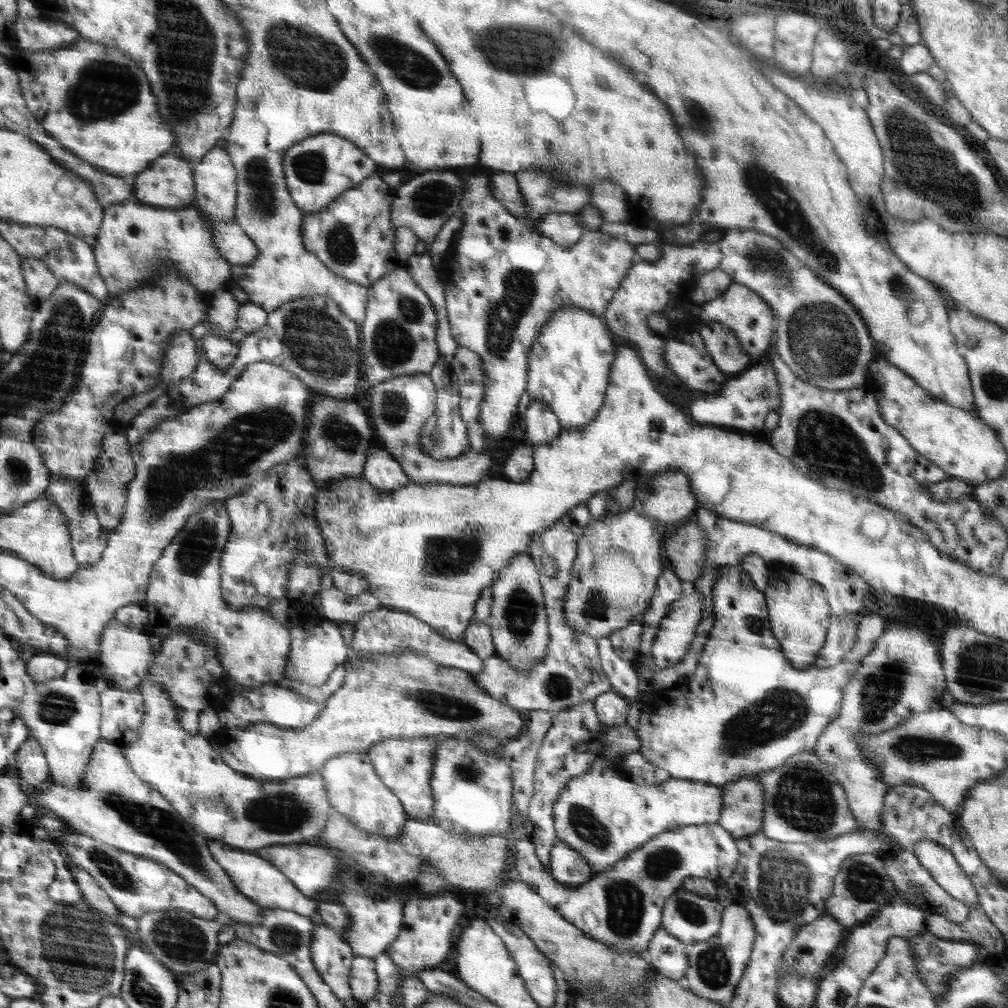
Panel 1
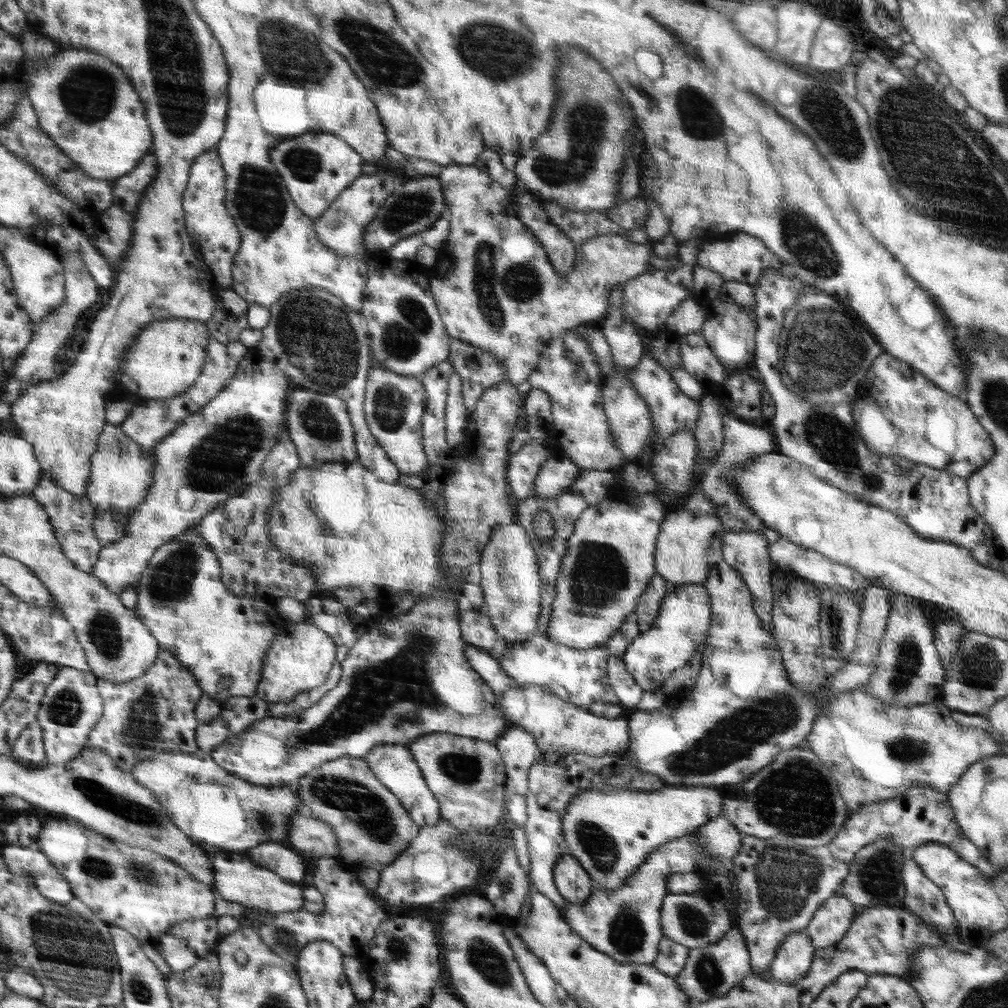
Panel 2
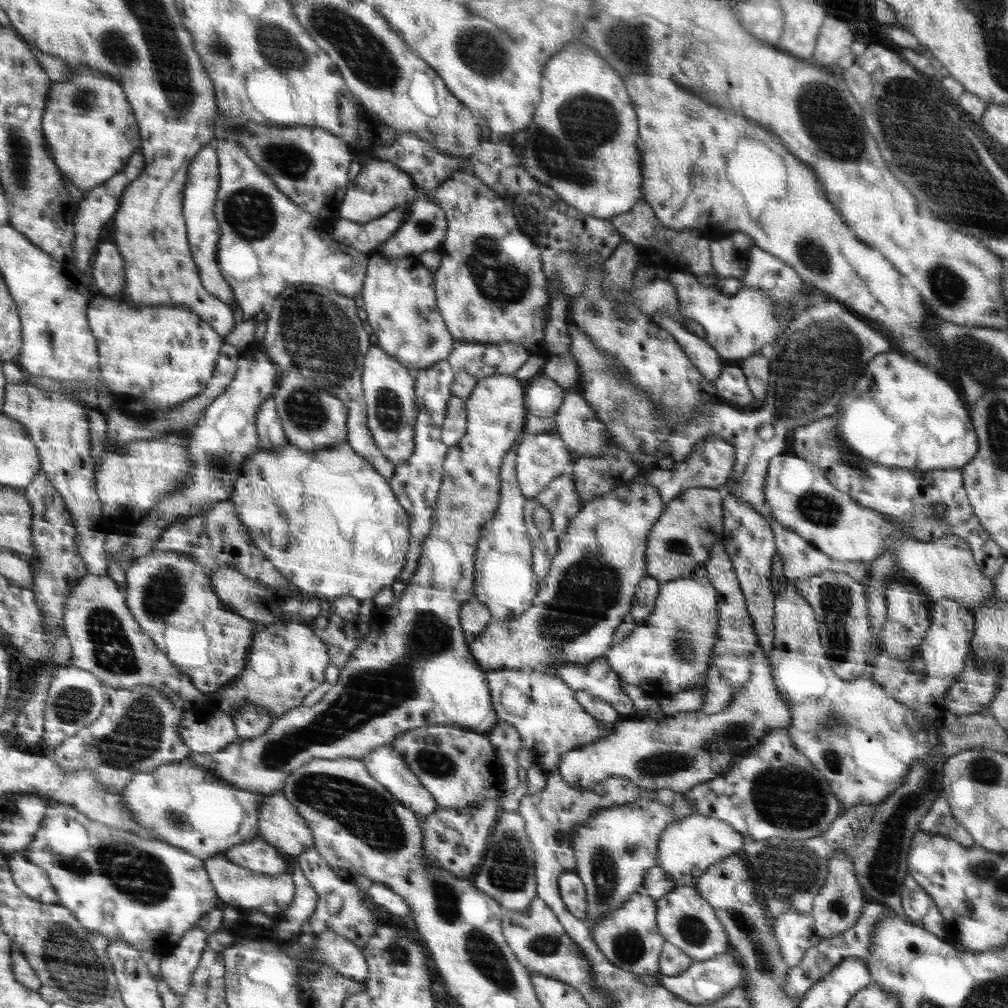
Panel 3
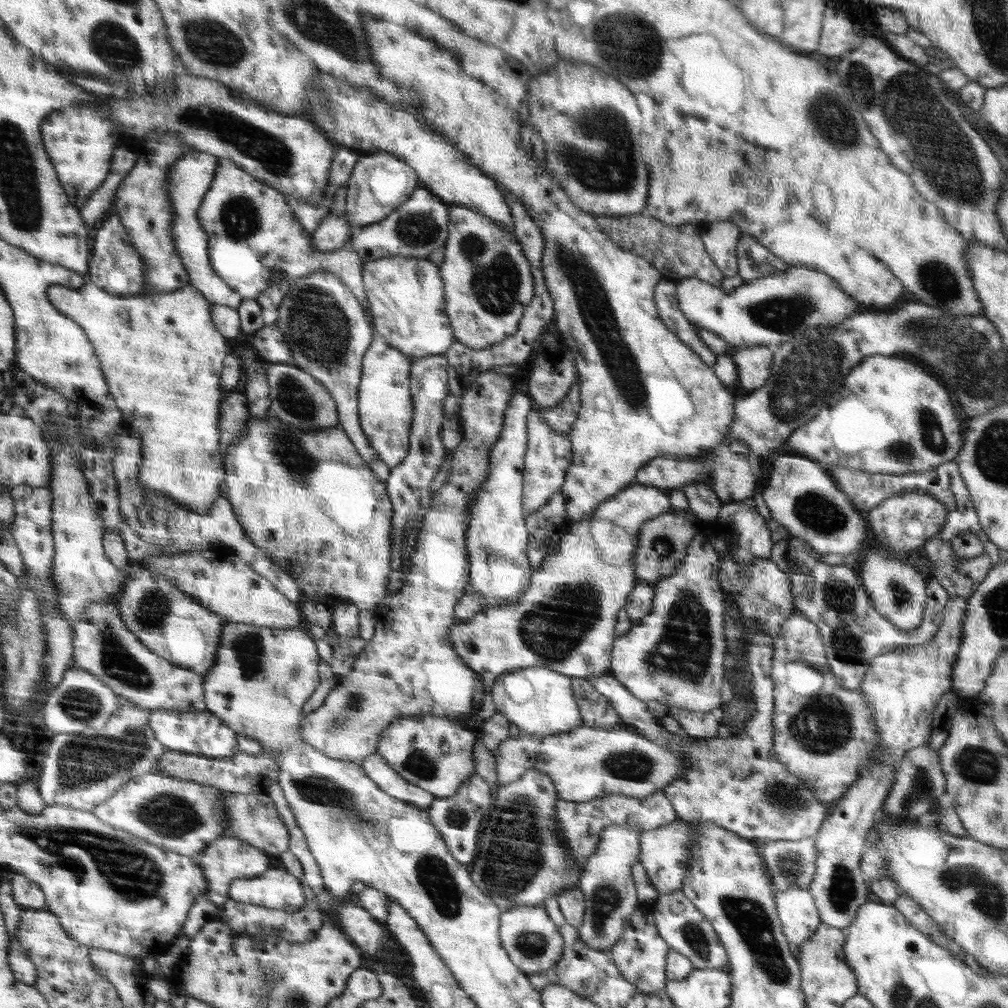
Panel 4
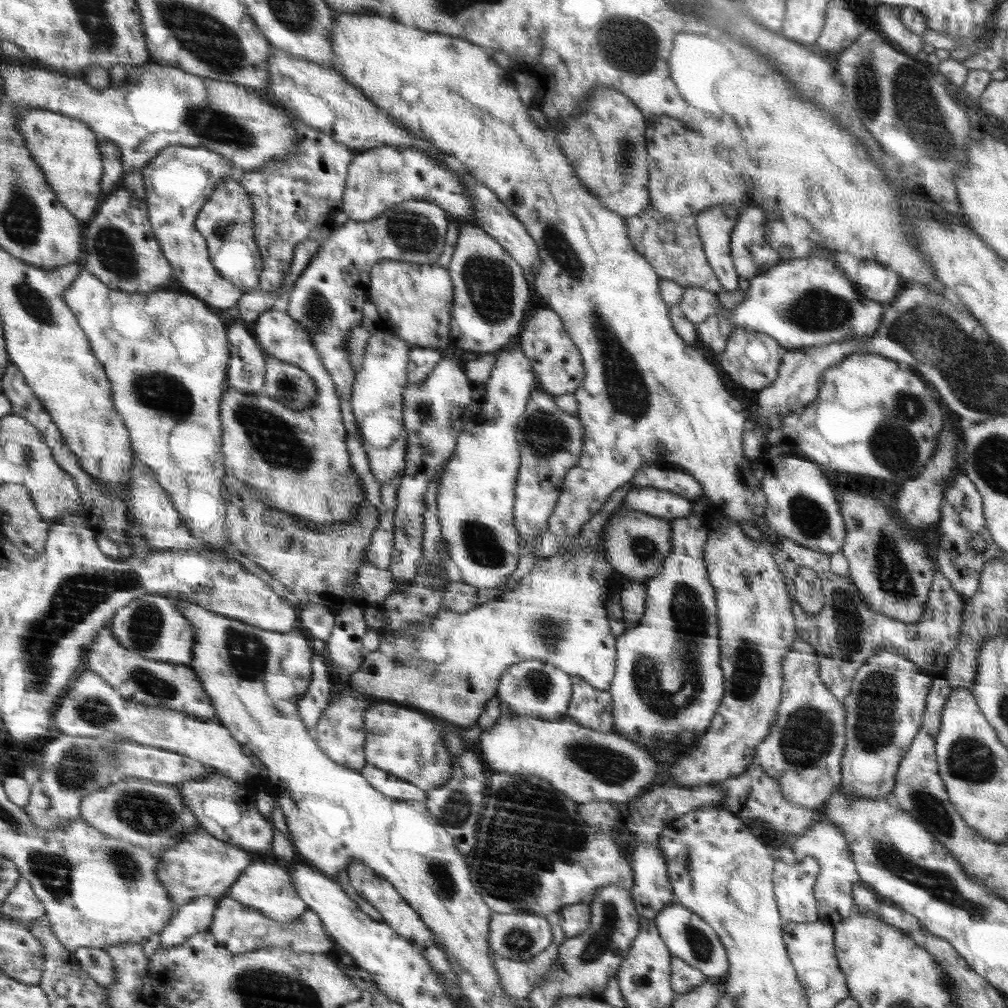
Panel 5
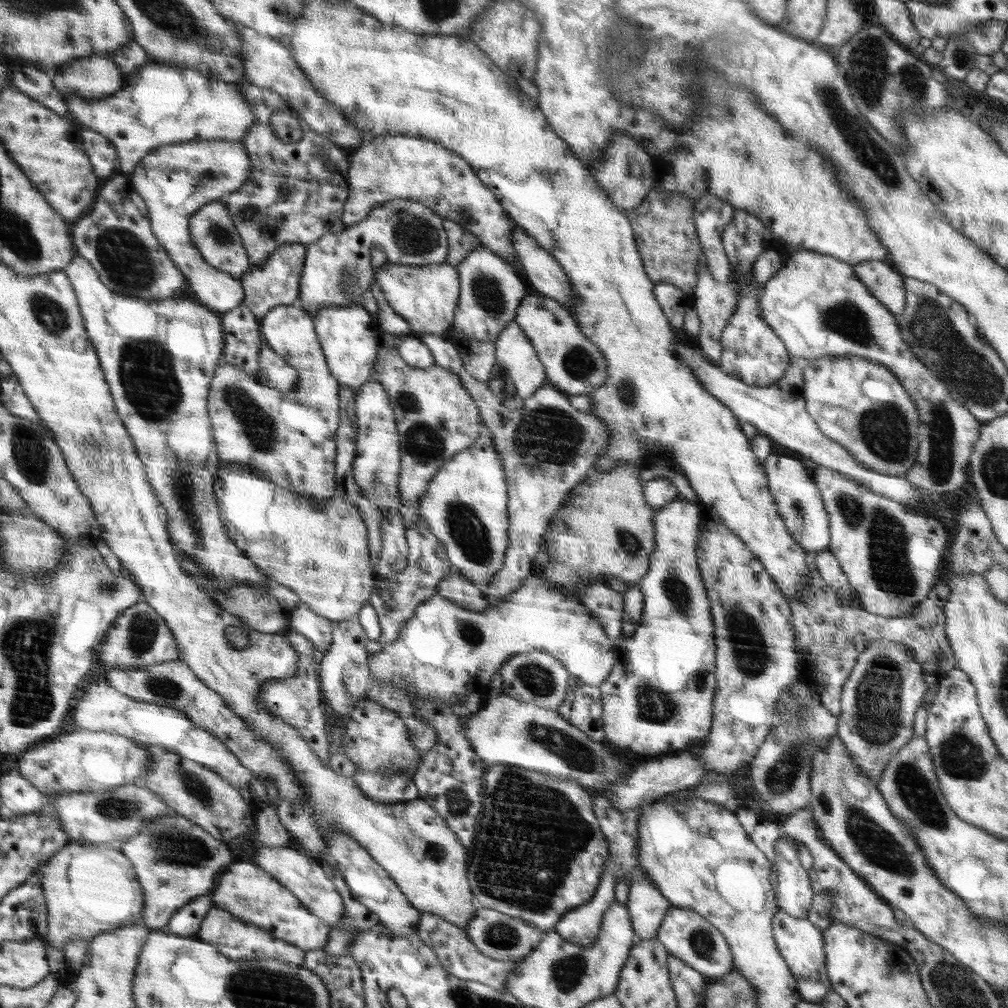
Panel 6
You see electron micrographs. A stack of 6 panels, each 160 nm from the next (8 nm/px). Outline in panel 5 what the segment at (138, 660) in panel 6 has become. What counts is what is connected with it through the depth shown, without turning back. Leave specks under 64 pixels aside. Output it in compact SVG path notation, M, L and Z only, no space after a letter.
M145 594L123 606L113 617L111 629L126 650L152 660L174 660L188 665L194 660L195 630L191 622L179 614L174 599L162 594Z

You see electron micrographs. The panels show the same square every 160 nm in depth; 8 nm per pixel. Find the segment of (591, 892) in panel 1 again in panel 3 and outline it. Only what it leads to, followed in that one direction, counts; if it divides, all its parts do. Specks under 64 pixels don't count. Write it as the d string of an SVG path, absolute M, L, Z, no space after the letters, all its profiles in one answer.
M633 894L618 910L601 918L591 928L592 938L608 960L615 965L643 979L644 976L658 976L658 956L664 949L664 937L660 934L656 920L657 906L652 896Z

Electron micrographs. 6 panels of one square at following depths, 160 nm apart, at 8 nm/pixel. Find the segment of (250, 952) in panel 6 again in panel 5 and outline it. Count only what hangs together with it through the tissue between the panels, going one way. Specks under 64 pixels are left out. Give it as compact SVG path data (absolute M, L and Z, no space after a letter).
M222 896L219 908L215 910L215 918L209 931L214 934L217 942L227 947L234 954L244 954L261 948L284 948L294 954L318 954L329 952L336 947L333 939L323 930L320 917L308 908L295 924L280 924L261 911L251 906L240 904L236 899Z

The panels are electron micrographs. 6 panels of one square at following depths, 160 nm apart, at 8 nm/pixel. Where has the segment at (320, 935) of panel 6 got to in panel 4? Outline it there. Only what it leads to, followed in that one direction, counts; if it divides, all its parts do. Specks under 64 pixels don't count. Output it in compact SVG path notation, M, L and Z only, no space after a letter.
M276 867L253 877L234 880L231 883L231 888L229 888L229 900L293 913L303 908L306 901L306 893L306 887L299 878L296 878L296 875L282 867Z

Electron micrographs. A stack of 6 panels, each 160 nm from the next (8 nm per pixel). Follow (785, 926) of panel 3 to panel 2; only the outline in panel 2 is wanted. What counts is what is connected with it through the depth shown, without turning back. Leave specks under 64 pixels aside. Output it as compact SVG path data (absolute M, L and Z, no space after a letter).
M806 930L790 933L775 954L770 976L788 984L800 980L810 968L814 951Z

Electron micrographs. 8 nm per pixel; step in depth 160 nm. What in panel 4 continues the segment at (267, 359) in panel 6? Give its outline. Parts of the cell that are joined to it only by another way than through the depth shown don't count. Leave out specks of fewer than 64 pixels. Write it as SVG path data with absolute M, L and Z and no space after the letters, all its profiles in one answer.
M272 363L268 365L268 383L271 391L269 412L284 422L305 431L323 429L339 424L338 407L331 393L304 369L290 363Z

